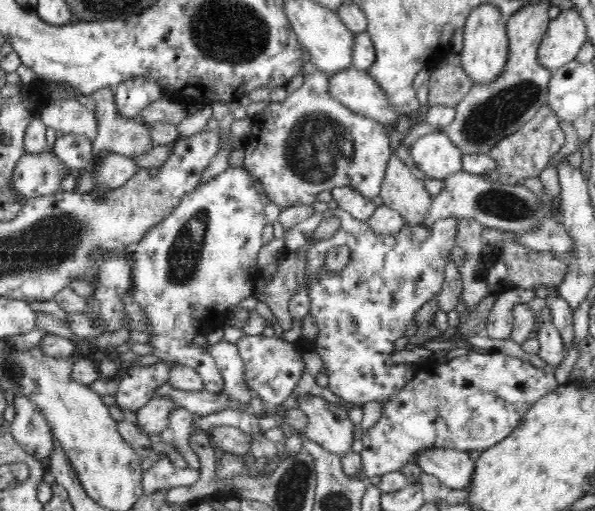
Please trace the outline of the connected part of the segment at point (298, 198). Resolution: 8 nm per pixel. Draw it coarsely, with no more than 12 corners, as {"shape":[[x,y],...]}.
{"shape":[[304,74],[250,118],[244,168],[271,203],[373,200],[391,129]]}

